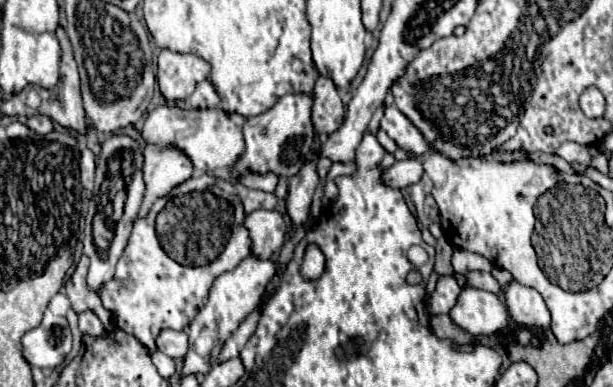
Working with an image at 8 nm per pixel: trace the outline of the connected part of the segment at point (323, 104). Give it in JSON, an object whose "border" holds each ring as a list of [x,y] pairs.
{"border":[[[318,77],[312,91],[312,125],[318,133],[334,133],[344,121],[344,105],[334,83],[326,77]]]}

